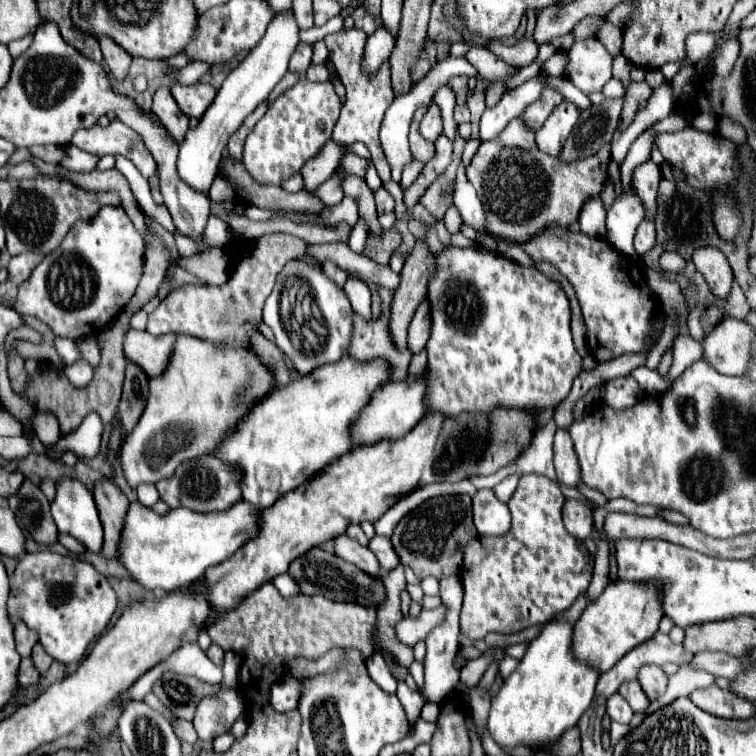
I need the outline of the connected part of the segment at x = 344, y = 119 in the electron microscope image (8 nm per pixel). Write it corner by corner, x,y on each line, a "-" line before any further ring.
349,29
349,31
333,33
333,35
327,35
323,41
329,49
329,61
335,65
339,79
347,89
347,103
341,109
339,121
333,129
333,141
337,141
341,145
351,145
357,141
365,143
373,155
373,163
377,167
381,181
389,181
391,169
389,169
389,163
385,161
385,153
381,149
381,141
379,141
379,129
381,129
385,109
395,99
393,89
391,89
391,79
389,79
389,63
383,61
383,65
377,69
377,73
365,73
363,71
363,53
365,53
367,35
361,29

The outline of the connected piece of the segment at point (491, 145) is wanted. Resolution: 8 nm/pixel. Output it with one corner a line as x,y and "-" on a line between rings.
517,117
513,119
497,139
485,141
475,151
469,167
467,181
475,185
477,195
485,205
485,221
489,221
489,231
509,241
529,241
545,227
557,223
567,229
577,221
583,203
591,195
599,195
607,179
607,165
611,157
611,147
605,145
597,155
587,159
577,159
573,163
561,163
557,157
541,153
535,145
535,133
525,127

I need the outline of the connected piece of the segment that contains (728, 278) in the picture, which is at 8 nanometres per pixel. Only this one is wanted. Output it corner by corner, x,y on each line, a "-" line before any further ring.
701,247
701,249
697,249
697,253
693,253
691,259
693,259
697,271
703,273
703,277
707,279
713,295
717,299
725,301
729,297
731,283
733,283
731,267
729,267
725,255
715,247

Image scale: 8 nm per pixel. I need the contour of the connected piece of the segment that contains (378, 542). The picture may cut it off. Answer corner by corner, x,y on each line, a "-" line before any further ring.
375,535
369,541
369,549
375,553
375,557
377,557
377,561
379,561
379,565
381,565
383,571
391,571
391,569
395,569
399,565
399,557
393,551
393,545
391,545
389,539

